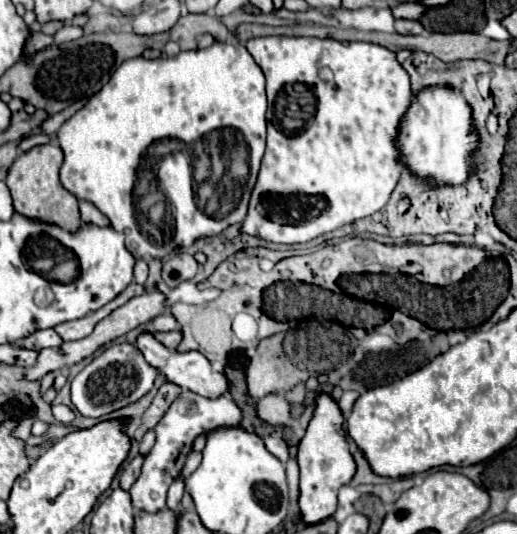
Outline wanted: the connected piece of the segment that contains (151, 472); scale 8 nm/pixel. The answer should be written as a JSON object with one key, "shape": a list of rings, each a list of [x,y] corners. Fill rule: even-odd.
{"shape":[[[183,388],[181,394],[173,400],[169,410],[165,412],[165,416],[155,426],[155,434],[157,434],[155,446],[145,456],[141,474],[135,480],[135,484],[131,486],[131,490],[129,490],[133,506],[139,508],[139,510],[145,510],[145,512],[163,510],[165,508],[167,488],[175,480],[173,476],[179,476],[187,454],[191,452],[193,440],[197,436],[201,436],[201,434],[207,434],[213,428],[235,426],[235,424],[239,424],[239,420],[241,420],[241,410],[235,406],[235,402],[229,398],[229,394],[223,394],[223,396],[215,398],[215,400],[211,400],[211,398],[203,398],[203,396]]]}

